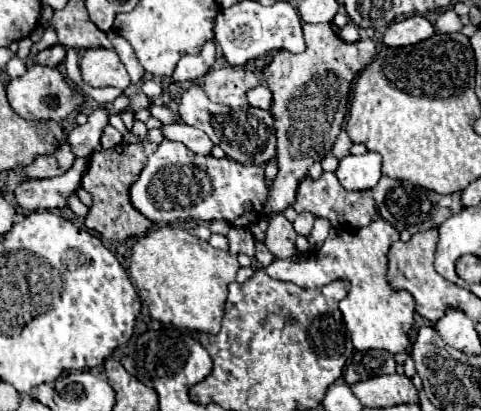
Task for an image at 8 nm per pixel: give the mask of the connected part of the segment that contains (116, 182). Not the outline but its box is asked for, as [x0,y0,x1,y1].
[81,143,157,241]

